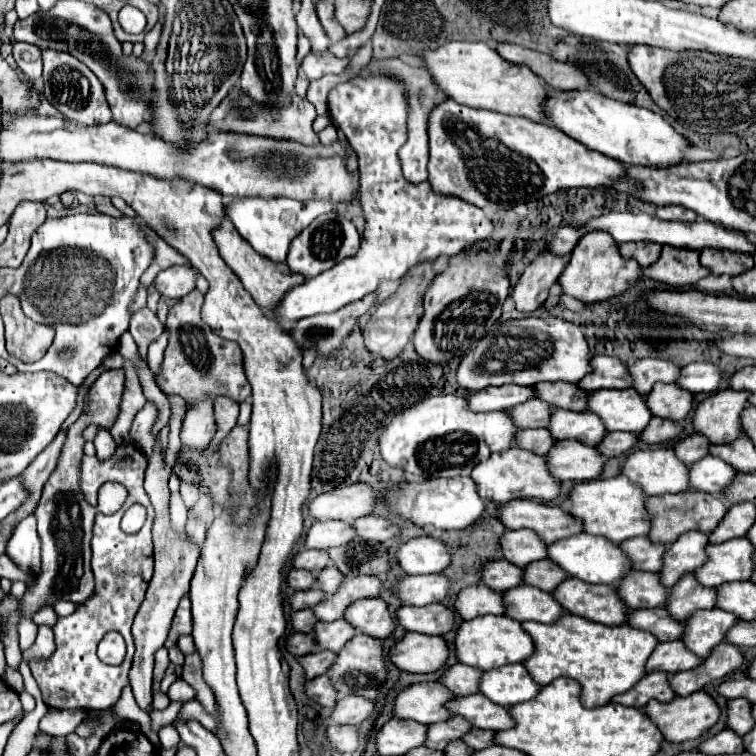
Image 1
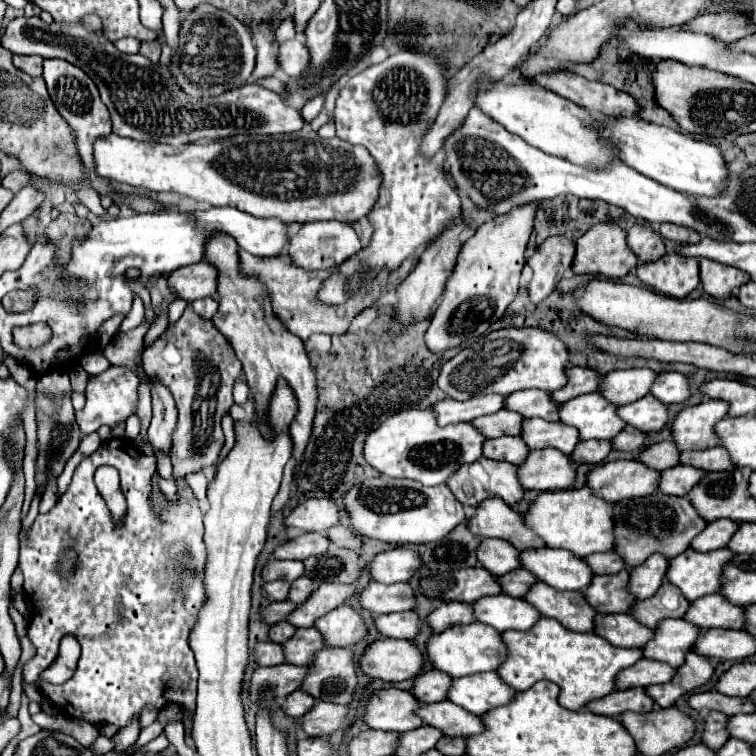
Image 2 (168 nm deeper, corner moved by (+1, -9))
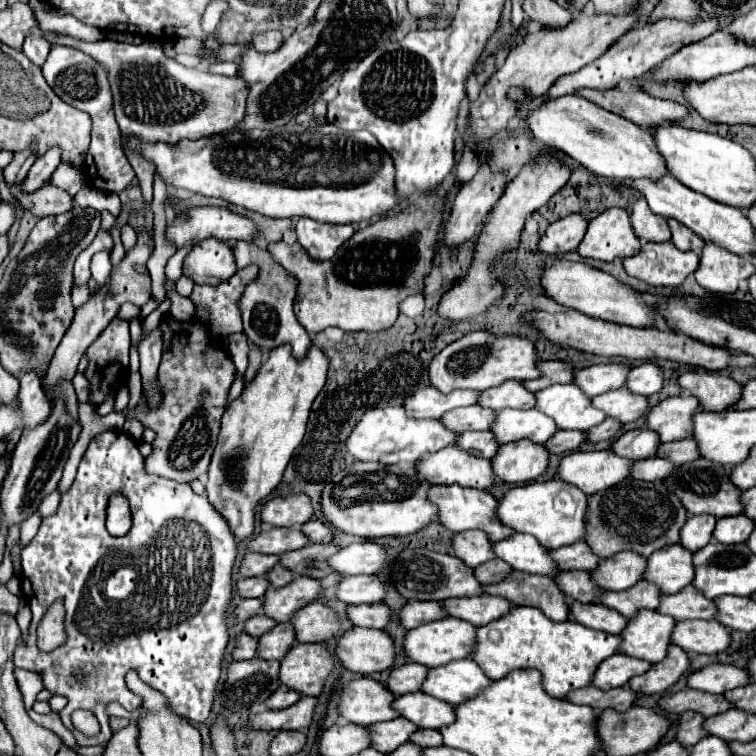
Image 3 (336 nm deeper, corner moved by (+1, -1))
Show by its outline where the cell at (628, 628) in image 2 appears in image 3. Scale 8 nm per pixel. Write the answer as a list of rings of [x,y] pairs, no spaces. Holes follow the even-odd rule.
[[[571,601],[569,609],[571,609],[571,619],[579,621],[585,627],[605,631],[605,633],[611,633],[611,635],[621,635],[623,629],[627,627],[627,623],[629,623],[629,619],[623,617],[619,611],[603,607],[601,603],[583,605],[583,603]]]

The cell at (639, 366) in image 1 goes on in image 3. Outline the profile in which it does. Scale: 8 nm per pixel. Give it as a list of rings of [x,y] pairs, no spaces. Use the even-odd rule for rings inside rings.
[[[623,363],[593,365],[583,371],[577,371],[573,383],[579,385],[583,393],[587,393],[589,397],[597,397],[601,393],[623,387],[629,371],[631,371],[631,365],[623,365]]]

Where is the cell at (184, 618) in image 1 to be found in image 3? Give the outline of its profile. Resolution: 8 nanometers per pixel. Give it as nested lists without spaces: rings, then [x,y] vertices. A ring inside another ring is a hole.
[[[105,431],[95,435],[79,463],[71,489],[61,497],[59,509],[41,521],[33,541],[21,549],[21,591],[31,607],[33,621],[27,645],[19,645],[19,651],[15,651],[15,665],[41,673],[47,691],[69,699],[67,707],[59,715],[79,745],[99,745],[111,739],[109,715],[105,711],[111,701],[117,701],[127,711],[135,711],[143,703],[143,699],[125,683],[129,669],[135,669],[141,681],[163,693],[175,715],[203,723],[209,719],[213,707],[225,643],[229,641],[227,621],[233,597],[231,569],[235,557],[235,539],[225,519],[211,507],[207,497],[197,495],[189,483],[149,475],[137,441],[127,437],[123,431]],[[111,493],[123,493],[131,503],[133,527],[125,537],[111,537],[105,529],[105,509]],[[57,599],[65,605],[67,639],[57,649],[45,653],[35,645],[35,629],[47,613],[47,607]],[[75,709],[91,711],[99,719],[101,733],[89,737],[75,729],[71,723],[71,713]]]

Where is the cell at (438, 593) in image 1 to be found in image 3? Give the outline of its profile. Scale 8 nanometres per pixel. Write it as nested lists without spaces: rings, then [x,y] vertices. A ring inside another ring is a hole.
[[[377,575],[343,577],[339,583],[337,597],[347,605],[381,603],[387,597],[387,583]]]

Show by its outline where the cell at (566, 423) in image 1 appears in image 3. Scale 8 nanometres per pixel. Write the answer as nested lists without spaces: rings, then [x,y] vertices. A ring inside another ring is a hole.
[[[499,411],[497,413],[499,419],[495,419],[495,437],[499,439],[499,443],[511,443],[511,441],[521,441],[521,439],[531,439],[535,443],[545,445],[559,429],[555,425],[555,421],[547,415],[543,415],[541,411]]]

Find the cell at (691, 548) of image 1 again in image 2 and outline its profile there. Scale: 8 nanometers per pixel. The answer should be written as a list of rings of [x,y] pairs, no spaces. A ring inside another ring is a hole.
[[[659,553],[649,555],[641,565],[637,565],[629,571],[627,591],[631,591],[631,595],[635,595],[635,599],[647,599],[647,597],[655,595],[655,591],[663,583],[663,575],[665,575],[667,567],[669,567],[669,561],[663,555],[659,555]]]

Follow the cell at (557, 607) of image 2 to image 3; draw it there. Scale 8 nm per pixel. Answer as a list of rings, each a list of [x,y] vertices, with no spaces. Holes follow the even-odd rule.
[[[513,571],[503,583],[487,585],[485,593],[501,595],[515,605],[531,605],[541,609],[553,621],[567,621],[571,615],[565,593],[553,579]]]

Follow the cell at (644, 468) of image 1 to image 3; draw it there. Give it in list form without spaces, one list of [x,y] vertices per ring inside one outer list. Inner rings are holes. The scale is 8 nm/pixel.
[[[575,451],[561,459],[559,479],[577,485],[585,495],[609,489],[631,477],[633,461],[613,451]]]

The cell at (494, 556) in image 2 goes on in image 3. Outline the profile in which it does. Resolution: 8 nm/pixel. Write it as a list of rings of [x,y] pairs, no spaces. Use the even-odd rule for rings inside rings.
[[[463,531],[455,535],[455,547],[453,553],[463,559],[469,567],[479,567],[481,563],[487,563],[495,559],[493,541],[485,531]]]

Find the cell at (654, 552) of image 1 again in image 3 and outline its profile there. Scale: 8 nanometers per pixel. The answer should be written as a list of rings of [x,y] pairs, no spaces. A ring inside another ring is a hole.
[[[575,543],[571,547],[561,547],[551,551],[553,559],[557,559],[559,569],[569,571],[569,569],[585,569],[585,571],[593,571],[599,567],[599,563],[603,561],[601,557],[597,557],[591,547],[587,543]]]

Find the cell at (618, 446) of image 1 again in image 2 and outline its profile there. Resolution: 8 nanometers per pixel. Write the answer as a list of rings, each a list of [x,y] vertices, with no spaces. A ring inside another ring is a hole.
[[[579,441],[579,447],[569,455],[575,463],[601,463],[611,451],[609,441]]]

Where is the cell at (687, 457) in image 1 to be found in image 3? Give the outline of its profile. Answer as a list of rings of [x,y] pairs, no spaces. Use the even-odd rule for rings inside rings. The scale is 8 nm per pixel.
[[[635,429],[635,431],[627,431],[623,433],[615,443],[613,443],[613,451],[617,455],[623,455],[631,461],[641,461],[641,459],[649,459],[655,457],[657,449],[659,449],[659,435],[651,429]]]

